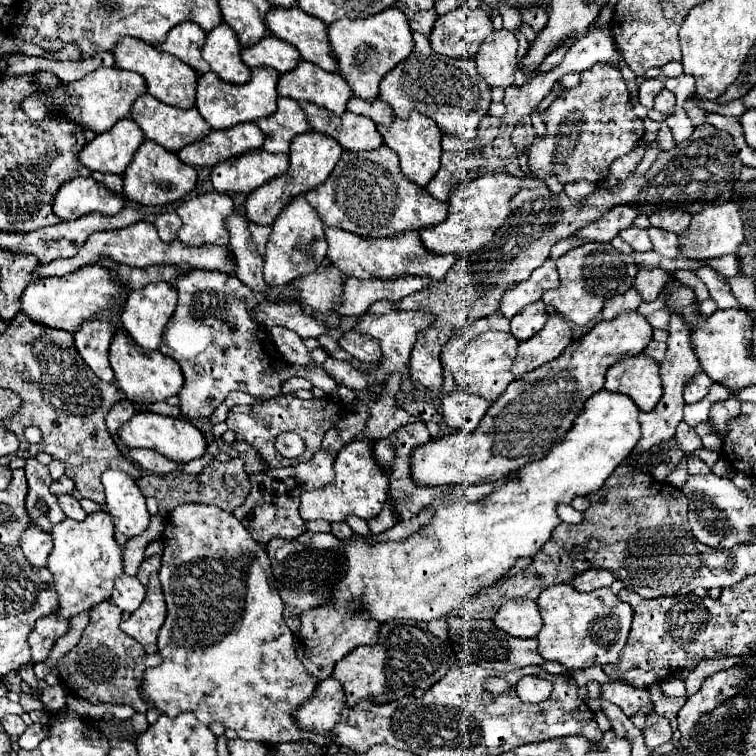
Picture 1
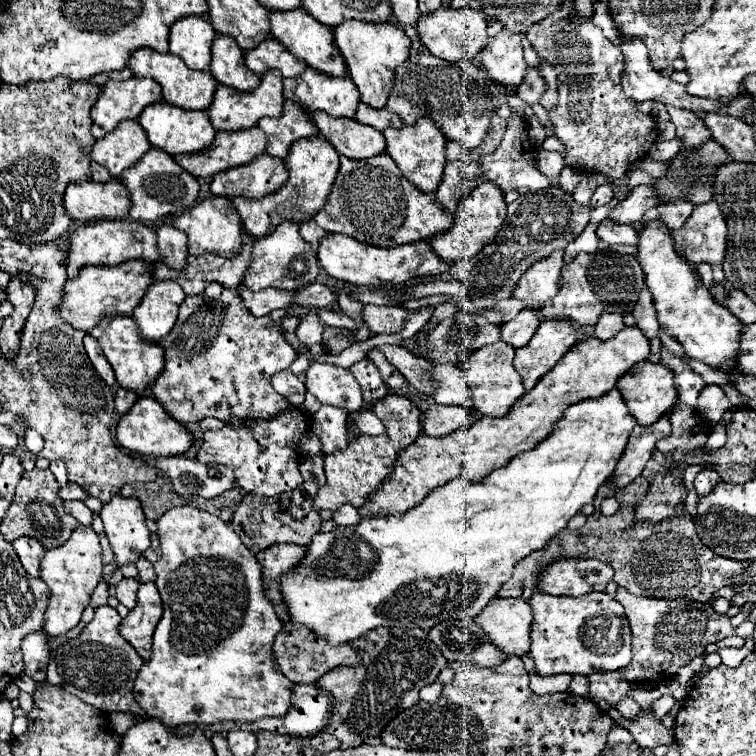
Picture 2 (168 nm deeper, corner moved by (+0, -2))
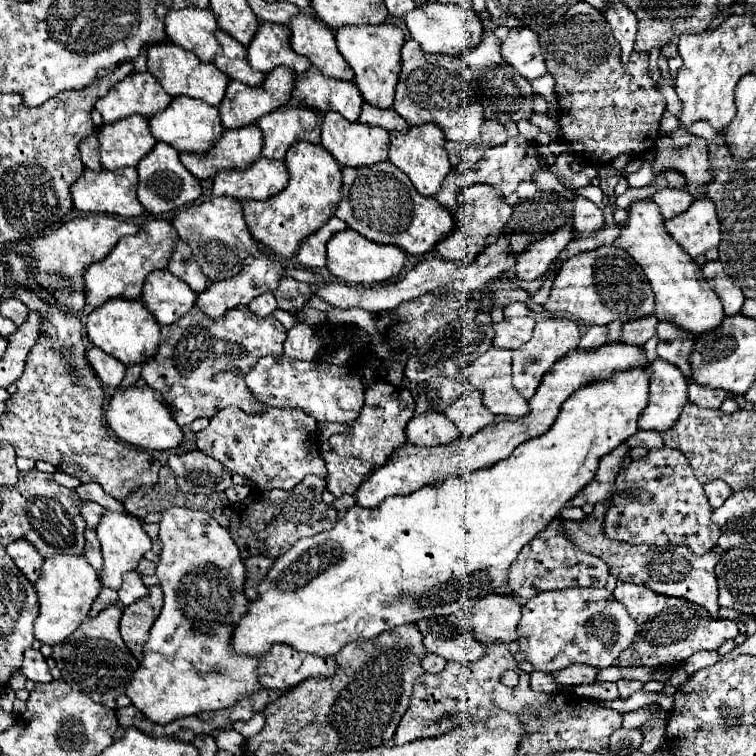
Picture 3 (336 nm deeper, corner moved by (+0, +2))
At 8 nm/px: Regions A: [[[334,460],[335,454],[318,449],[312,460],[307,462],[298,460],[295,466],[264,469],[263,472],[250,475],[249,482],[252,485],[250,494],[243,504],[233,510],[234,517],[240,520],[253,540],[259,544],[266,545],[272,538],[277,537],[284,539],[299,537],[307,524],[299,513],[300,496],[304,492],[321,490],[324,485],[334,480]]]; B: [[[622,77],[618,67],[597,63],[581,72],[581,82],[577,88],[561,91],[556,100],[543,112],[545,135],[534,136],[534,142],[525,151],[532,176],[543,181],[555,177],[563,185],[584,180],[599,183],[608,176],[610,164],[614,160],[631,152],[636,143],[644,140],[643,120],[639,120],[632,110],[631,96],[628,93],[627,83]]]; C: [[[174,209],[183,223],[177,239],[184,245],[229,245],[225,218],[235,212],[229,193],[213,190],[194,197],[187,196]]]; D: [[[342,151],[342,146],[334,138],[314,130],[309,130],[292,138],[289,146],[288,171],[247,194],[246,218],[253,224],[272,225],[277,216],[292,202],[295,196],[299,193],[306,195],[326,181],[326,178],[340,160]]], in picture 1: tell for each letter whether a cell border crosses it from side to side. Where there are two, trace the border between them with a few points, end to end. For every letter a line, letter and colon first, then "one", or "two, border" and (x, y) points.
A: one
B: one
C: one
D: one

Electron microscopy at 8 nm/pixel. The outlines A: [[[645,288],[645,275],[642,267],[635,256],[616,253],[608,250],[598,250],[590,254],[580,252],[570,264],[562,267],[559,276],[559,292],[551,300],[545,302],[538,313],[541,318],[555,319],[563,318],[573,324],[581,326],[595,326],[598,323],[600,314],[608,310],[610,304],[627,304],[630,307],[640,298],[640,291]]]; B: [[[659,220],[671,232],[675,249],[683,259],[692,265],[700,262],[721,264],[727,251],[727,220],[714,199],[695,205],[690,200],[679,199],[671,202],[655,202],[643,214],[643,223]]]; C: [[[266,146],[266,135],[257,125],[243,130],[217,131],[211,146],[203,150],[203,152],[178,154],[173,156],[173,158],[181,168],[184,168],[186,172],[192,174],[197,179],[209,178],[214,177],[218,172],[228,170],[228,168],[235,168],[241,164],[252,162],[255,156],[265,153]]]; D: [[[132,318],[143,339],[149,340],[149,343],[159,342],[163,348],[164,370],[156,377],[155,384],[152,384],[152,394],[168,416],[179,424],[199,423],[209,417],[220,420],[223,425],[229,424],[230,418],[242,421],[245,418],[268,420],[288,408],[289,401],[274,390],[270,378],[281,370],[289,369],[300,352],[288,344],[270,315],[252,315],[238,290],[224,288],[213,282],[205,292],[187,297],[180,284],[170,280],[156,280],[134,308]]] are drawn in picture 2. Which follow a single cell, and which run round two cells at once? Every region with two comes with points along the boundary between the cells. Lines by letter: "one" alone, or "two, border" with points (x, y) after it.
A: one
B: two, border (695, 205), (681, 226), (671, 233)
C: one
D: two, border (186, 296), (179, 305), (178, 314), (171, 329), (158, 341)

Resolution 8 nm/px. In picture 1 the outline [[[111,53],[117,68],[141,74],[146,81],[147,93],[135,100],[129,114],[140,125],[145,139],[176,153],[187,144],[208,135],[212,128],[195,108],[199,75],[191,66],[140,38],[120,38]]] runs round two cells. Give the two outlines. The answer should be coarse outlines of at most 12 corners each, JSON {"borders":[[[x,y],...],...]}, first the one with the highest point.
{"borders":[[[122,37],[115,66],[141,74],[147,93],[195,107],[199,75],[140,38]],[[144,93],[130,110],[145,139],[176,153],[212,130],[195,107]]]}

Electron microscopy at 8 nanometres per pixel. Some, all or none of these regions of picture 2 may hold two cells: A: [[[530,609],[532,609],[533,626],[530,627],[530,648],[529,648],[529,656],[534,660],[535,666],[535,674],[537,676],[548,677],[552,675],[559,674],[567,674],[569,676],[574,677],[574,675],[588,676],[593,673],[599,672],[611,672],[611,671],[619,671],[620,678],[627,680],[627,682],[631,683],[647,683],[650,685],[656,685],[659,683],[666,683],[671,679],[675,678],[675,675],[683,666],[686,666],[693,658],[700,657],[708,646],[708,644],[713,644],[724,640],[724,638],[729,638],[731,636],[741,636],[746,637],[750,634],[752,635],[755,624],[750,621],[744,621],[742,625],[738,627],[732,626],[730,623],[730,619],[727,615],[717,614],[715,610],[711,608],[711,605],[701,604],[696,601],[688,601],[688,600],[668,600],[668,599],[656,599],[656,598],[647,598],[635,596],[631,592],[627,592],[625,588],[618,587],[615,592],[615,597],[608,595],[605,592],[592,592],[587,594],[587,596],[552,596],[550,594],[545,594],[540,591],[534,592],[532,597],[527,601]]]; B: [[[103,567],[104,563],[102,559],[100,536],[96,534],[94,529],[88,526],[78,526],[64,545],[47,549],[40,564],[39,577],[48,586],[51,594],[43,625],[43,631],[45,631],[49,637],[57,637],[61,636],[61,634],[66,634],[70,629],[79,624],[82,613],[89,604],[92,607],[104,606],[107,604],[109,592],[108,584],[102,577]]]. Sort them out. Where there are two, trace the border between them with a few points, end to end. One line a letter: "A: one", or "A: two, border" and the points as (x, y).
A: two, border (615, 597), (623, 607), (631, 632), (632, 655), (627, 666), (619, 671)
B: two, border (101, 576), (91, 593), (90, 603)

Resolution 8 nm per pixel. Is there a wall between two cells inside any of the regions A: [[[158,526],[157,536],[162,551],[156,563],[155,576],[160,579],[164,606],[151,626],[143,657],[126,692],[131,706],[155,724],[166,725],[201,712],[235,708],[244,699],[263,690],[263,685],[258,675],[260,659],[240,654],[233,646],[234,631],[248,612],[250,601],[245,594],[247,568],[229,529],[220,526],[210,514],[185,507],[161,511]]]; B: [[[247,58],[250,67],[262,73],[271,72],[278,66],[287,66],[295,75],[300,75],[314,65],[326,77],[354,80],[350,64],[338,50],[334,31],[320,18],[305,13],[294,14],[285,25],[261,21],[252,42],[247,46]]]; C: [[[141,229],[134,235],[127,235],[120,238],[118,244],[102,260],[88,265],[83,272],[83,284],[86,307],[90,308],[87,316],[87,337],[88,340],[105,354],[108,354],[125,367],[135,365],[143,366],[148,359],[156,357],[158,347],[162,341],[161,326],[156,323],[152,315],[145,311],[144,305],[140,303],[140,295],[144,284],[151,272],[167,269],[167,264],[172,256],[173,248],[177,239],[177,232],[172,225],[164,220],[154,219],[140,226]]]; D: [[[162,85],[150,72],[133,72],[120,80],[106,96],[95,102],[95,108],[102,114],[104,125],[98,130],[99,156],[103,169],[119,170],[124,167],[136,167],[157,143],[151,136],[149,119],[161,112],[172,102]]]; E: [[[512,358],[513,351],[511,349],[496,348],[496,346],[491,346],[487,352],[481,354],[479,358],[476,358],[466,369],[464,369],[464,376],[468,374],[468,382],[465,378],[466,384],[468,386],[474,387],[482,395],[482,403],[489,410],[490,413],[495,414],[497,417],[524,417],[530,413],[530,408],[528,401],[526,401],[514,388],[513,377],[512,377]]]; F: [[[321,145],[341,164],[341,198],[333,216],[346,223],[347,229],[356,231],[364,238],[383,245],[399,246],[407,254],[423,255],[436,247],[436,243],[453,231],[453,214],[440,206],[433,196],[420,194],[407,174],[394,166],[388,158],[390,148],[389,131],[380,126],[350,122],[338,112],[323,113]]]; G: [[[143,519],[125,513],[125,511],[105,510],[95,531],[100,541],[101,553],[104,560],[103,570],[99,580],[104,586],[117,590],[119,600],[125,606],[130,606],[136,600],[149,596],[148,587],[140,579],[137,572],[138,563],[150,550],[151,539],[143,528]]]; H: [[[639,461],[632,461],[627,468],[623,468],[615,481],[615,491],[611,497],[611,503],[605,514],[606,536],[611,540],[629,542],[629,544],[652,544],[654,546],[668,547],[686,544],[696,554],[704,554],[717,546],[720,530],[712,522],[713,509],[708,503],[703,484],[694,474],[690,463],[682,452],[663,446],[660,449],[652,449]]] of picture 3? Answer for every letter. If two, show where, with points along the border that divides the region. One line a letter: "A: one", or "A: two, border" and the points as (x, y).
A: one
B: two, border (285, 24), (289, 30), (289, 46), (297, 53), (303, 55), (311, 64)
C: two, border (138, 300), (114, 297), (107, 299), (91, 310)
D: two, border (149, 118), (142, 114), (134, 113), (118, 119), (114, 123), (104, 124)
E: one
F: two, border (386, 160), (377, 161), (369, 165), (341, 166)
G: two, border (136, 571), (126, 571), (121, 576), (118, 590)
H: one

